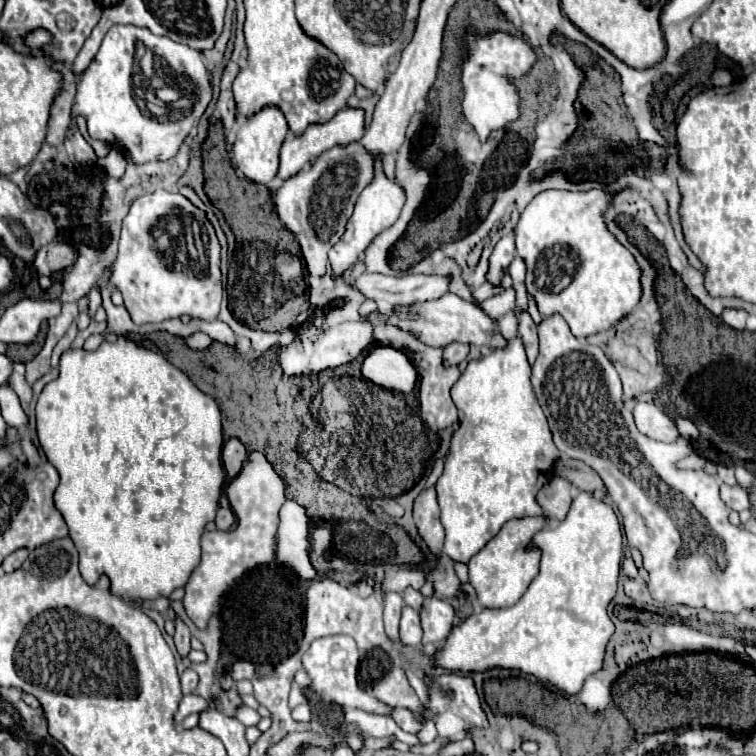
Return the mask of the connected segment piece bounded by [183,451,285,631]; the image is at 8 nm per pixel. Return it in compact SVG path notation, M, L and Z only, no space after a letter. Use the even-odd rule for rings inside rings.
M251 451L239 475L225 489L231 509L237 517L235 529L205 533L201 539L201 565L193 571L189 583L185 585L183 607L187 617L197 629L205 631L211 617L223 607L225 595L233 583L247 571L269 565L277 553L277 529L279 529L279 509L285 503L285 483L259 451Z

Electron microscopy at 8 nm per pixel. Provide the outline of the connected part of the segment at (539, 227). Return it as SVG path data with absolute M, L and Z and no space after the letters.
M549 189L549 191L541 191L529 205L527 209L521 213L521 219L515 227L515 245L517 245L517 253L525 259L527 263L527 279L525 279L525 285L527 285L527 291L537 299L537 307L539 311L547 317L551 313L561 313L563 319L567 319L567 325L571 327L571 333L575 337L587 337L587 335L593 335L593 333L601 333L601 331L609 331L615 323L619 323L641 299L641 267L639 263L635 261L635 257L631 255L631 251L627 247L623 247L619 243L619 239L609 231L607 223L603 221L603 215L607 213L607 209L611 207L613 203L613 193L605 193L603 189L589 189L589 191L561 191L561 189Z

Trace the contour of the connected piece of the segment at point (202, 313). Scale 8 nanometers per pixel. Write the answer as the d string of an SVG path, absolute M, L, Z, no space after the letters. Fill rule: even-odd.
M157 189L151 195L135 200L129 215L123 219L111 285L123 293L125 309L137 325L159 323L183 315L189 315L191 319L215 321L223 299L219 265L221 245L205 211L197 209L181 193L171 193L171 198L165 200L165 189ZM183 209L189 209L189 213ZM191 213L205 221L205 229L195 217L191 217ZM209 237L213 237L213 245L217 245L217 249L205 249L209 245Z

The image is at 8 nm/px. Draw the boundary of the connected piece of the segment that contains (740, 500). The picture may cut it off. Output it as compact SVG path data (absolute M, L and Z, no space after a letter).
M721 485L720 497L727 507L731 507L735 511L743 511L745 507L749 507L747 495L745 495L745 491L738 485Z

